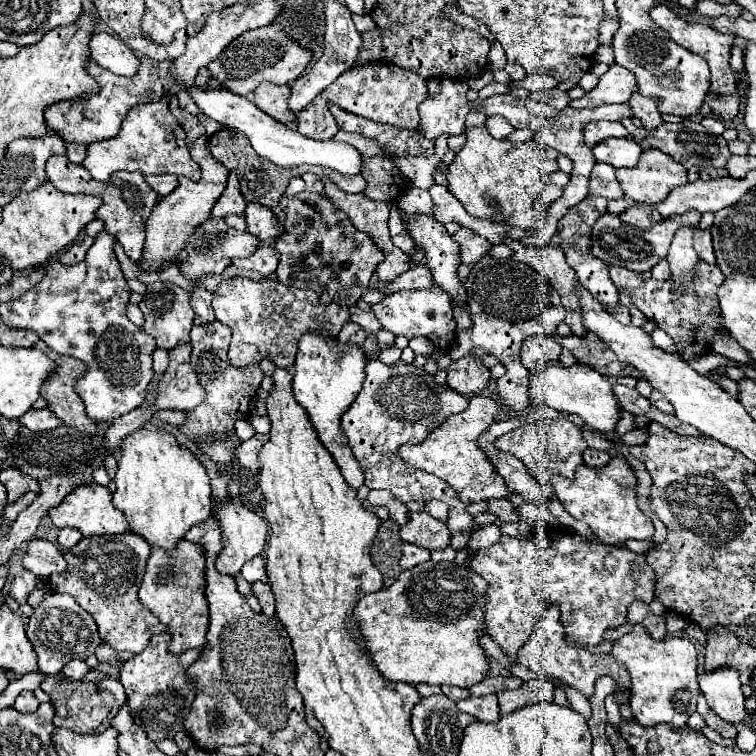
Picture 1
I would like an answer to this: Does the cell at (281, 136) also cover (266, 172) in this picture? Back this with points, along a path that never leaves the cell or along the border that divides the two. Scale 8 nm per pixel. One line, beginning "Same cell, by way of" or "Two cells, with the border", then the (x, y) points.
Two cells, with the border (226, 127), (238, 130), (246, 135), (256, 153), (260, 157), (271, 161), (274, 165), (283, 168), (301, 165), (316, 165), (327, 168)

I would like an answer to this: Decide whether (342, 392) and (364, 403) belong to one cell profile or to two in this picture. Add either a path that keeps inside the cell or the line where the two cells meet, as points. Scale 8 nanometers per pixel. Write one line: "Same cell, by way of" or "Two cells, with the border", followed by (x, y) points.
Two cells, with the border (365, 483), (362, 464), (356, 459), (354, 453), (351, 452), (347, 437), (341, 428), (341, 418), (362, 390), (369, 358)

